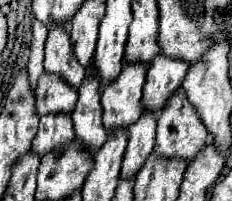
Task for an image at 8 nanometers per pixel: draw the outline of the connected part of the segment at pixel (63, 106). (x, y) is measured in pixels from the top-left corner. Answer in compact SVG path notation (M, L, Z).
M44 74L36 88L36 112L44 114L72 114L78 102L78 92L66 88L66 82L54 74Z

